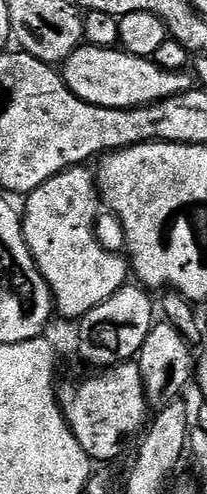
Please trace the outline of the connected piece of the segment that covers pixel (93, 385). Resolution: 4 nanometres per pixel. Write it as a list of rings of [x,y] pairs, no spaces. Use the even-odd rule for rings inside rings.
[[[136,361],[121,362],[118,366],[110,366],[90,374],[93,375],[78,390],[73,386],[60,387],[61,409],[83,452],[87,452],[94,463],[109,464],[105,462],[120,456],[125,438],[142,433],[147,422],[145,413],[150,413],[151,407],[145,398],[143,376]]]

